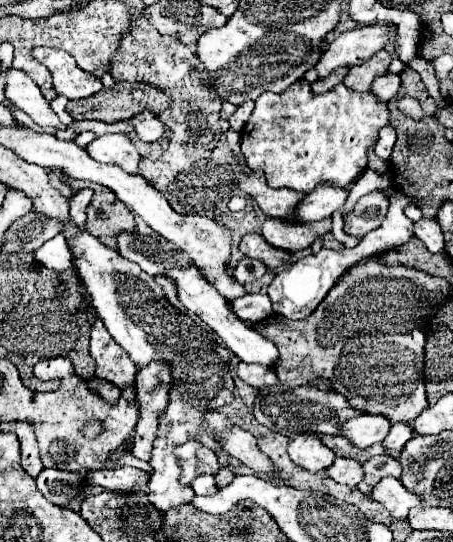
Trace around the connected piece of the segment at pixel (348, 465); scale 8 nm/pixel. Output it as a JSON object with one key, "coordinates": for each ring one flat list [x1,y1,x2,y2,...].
{"coordinates":[[335,458,327,468,327,476,345,486,357,486,363,480,363,466,349,458]]}

